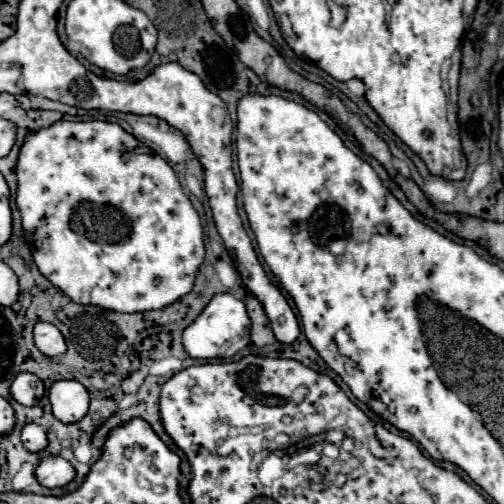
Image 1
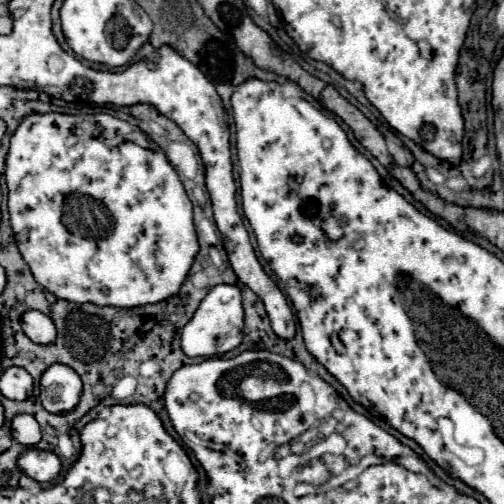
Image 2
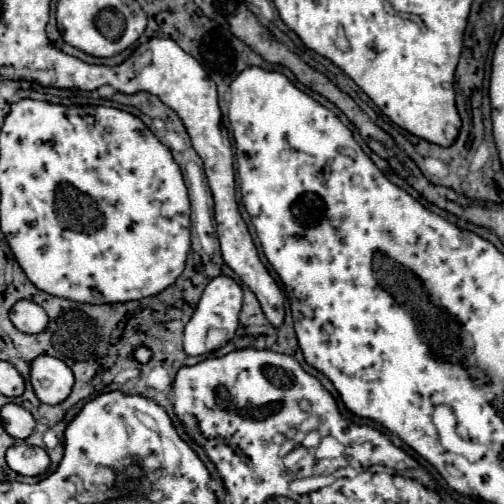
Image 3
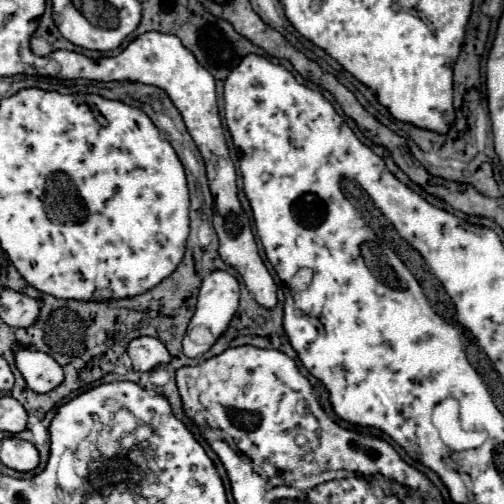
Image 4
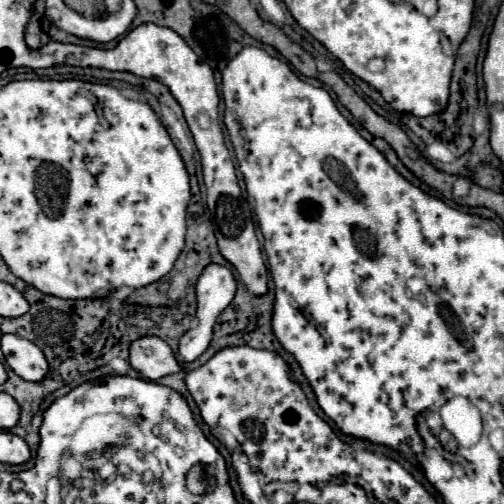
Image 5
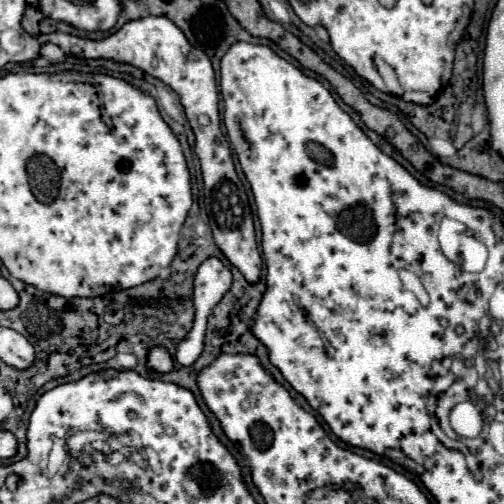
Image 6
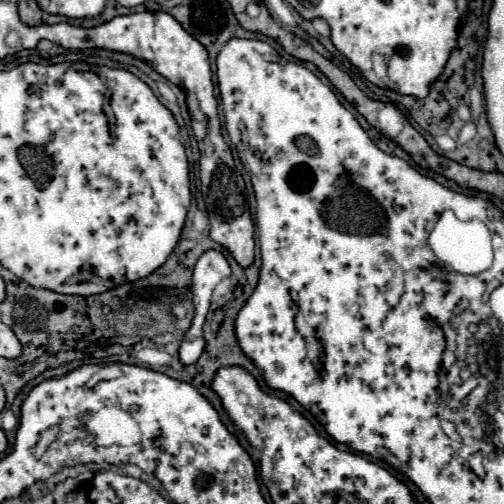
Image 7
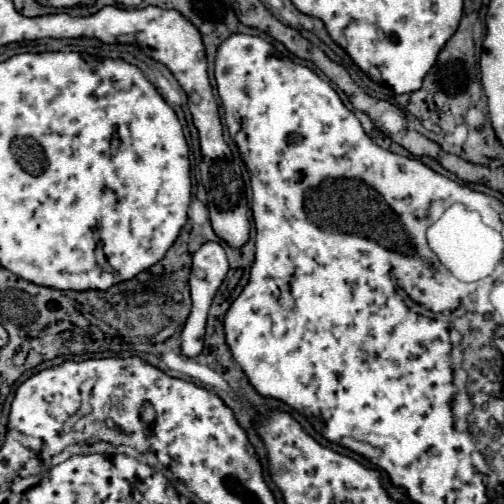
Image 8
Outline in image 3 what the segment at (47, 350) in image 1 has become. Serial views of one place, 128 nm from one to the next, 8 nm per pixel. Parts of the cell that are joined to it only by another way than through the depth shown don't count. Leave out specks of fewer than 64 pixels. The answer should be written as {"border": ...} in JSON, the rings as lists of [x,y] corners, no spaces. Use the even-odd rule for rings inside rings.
{"border":[[[20,300],[10,312],[10,320],[24,334],[40,334],[48,326],[48,314],[32,300]]]}

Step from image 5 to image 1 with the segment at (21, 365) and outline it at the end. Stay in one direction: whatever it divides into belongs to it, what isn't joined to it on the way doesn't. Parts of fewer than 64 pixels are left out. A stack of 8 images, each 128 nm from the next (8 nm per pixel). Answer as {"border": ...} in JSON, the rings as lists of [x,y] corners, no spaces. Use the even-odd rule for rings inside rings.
{"border":[[[60,380],[52,384],[48,396],[52,402],[52,414],[64,424],[82,420],[90,406],[88,390],[78,380]]]}

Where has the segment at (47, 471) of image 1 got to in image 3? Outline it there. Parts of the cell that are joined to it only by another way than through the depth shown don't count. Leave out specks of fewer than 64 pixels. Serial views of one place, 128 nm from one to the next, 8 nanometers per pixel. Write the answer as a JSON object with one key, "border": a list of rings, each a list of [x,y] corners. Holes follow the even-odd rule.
{"border":[[[24,442],[12,446],[6,452],[6,462],[8,466],[22,476],[40,476],[48,470],[50,466],[50,456],[46,454],[44,448],[38,446],[28,446]]]}

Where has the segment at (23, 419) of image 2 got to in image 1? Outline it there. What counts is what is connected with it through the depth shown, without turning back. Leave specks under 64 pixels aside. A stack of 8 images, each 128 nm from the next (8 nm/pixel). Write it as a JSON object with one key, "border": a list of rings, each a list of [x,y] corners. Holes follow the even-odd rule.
{"border":[[[26,424],[22,430],[22,444],[30,452],[42,452],[48,446],[48,436],[46,430],[38,424]]]}

